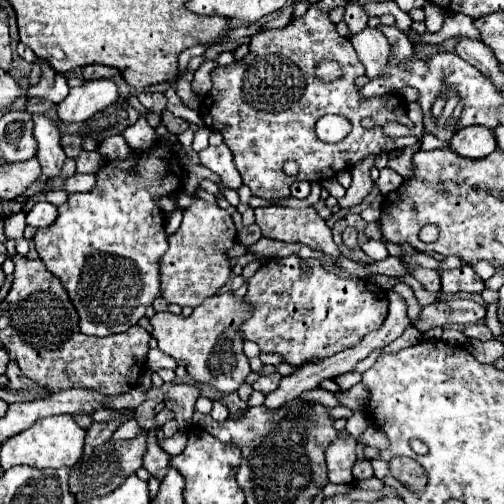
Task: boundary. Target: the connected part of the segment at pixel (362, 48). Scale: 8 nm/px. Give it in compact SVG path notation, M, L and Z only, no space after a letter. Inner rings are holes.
M366 26L362 32L352 34L350 42L354 44L354 50L366 66L368 80L372 80L372 76L380 76L380 72L384 72L384 68L388 66L390 58L390 44L386 36L378 28Z

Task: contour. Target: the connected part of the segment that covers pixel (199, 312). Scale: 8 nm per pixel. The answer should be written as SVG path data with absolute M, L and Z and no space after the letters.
M224 292L204 300L188 318L172 312L158 312L150 322L154 326L152 336L158 340L158 348L164 354L172 356L176 362L188 362L186 370L196 382L216 386L222 394L230 394L238 390L250 374L250 364L242 352L242 336L238 330L246 316L246 302L236 300L232 292Z

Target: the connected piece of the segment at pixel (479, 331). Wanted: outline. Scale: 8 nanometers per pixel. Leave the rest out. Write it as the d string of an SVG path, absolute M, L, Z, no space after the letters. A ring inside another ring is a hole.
M478 322L478 324L472 324L472 326L464 328L462 332L464 332L468 338L476 338L476 340L490 340L490 338L492 338L492 332L490 332L490 328L488 328L486 324L482 324L482 322Z

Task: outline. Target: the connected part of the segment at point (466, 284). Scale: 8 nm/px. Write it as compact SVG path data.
M470 266L446 270L440 276L442 276L442 292L460 292L460 290L462 292L482 292L484 290L482 278Z

